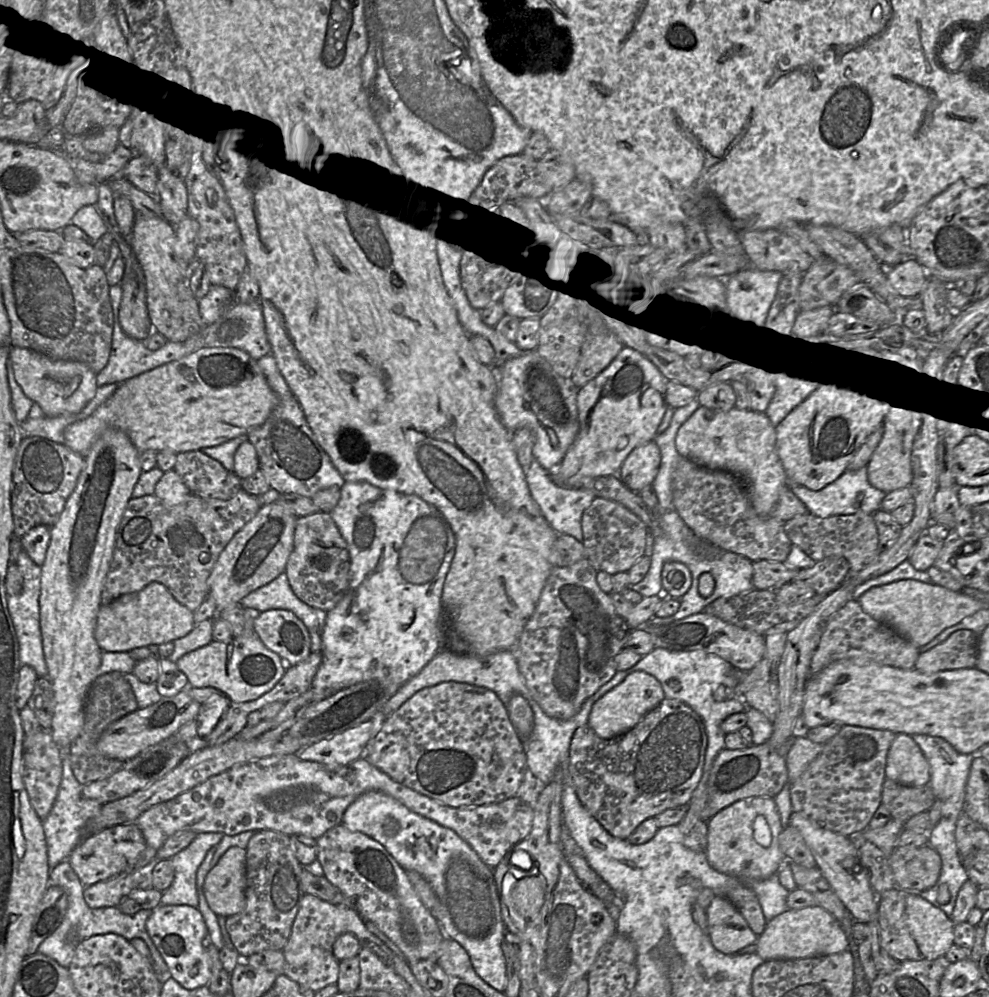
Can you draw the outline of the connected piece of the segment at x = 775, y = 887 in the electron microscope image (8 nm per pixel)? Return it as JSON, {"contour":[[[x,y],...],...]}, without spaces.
{"contour":[[[778,872],[764,880],[744,883],[757,895],[766,923],[788,910],[786,900],[790,891],[781,885]]]}

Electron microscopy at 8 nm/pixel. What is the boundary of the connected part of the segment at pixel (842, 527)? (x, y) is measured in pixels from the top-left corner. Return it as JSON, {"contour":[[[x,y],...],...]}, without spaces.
{"contour":[[[808,512],[788,520],[784,530],[792,544],[799,546],[813,560],[818,562],[828,557],[843,557],[848,561],[851,573],[856,573],[871,564],[880,553],[874,517],[864,512],[825,518]]]}

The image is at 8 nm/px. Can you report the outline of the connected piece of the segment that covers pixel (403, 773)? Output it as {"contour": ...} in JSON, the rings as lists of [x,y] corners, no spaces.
{"contour":[[[448,681],[419,690],[397,710],[387,716],[379,733],[368,743],[362,758],[365,758],[371,765],[387,774],[393,780],[441,804],[453,808],[475,807],[499,803],[505,799],[517,796],[518,790],[528,771],[523,741],[512,725],[505,705],[493,691],[471,684]]]}

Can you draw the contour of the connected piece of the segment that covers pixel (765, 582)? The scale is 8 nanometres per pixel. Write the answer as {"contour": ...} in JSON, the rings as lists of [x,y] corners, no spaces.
{"contour":[[[759,560],[753,562],[753,588],[775,590],[791,582],[799,570],[789,568],[783,562]]]}

